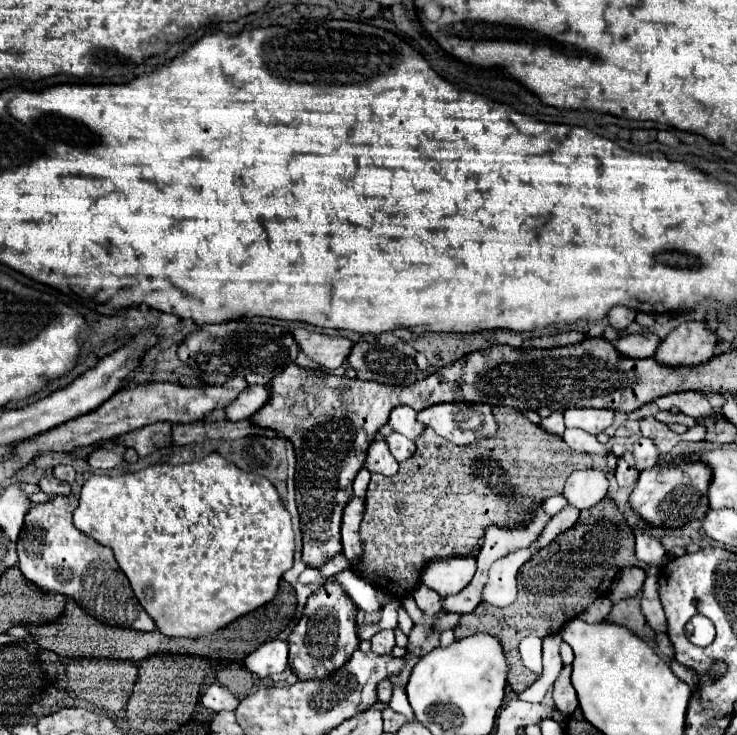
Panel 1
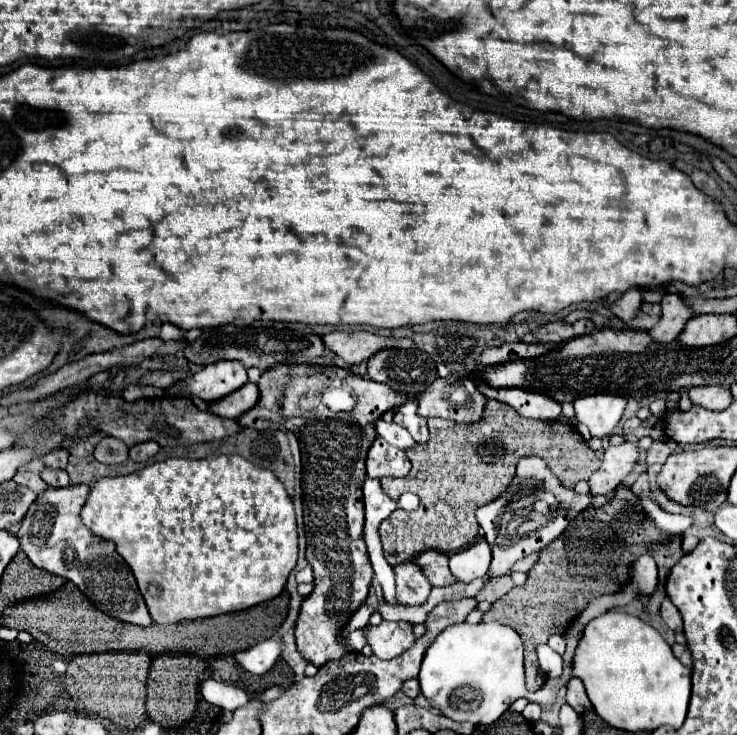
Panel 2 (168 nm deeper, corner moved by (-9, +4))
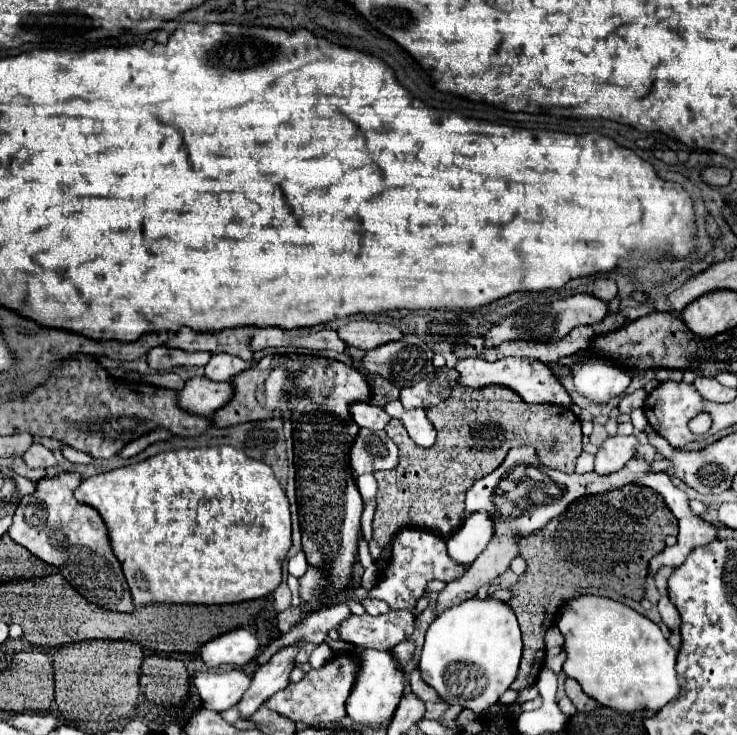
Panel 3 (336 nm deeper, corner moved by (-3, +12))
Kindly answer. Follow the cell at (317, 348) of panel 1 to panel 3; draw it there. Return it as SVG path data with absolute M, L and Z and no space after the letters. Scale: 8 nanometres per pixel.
M368 320L348 322L338 330L338 334L348 346L356 346L362 350L372 350L386 342L398 341L402 338L402 332L396 326L376 324Z

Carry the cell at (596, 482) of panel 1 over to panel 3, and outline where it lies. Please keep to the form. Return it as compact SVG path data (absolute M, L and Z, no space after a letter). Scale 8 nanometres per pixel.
M610 436L604 440L596 454L596 472L612 474L618 472L632 456L636 456L636 438L634 436Z

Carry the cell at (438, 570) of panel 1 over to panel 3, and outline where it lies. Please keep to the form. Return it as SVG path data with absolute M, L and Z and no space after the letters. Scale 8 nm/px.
M488 512L470 514L464 524L446 540L448 554L460 564L472 564L494 536L494 522Z

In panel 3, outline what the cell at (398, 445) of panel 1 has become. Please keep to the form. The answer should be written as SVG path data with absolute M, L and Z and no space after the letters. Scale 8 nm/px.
M352 402L350 414L360 428L368 430L384 430L384 426L390 422L390 416L382 408L368 402L356 402L356 404Z

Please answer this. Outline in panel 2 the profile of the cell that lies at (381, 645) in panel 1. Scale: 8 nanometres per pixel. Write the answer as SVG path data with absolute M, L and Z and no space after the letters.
M382 622L378 626L366 628L368 644L380 660L390 660L402 654L414 642L412 624L408 622Z

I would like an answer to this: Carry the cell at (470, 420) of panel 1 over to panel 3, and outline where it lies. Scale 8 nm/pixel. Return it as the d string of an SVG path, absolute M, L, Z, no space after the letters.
M438 368L432 372L432 376L422 378L418 384L408 386L400 392L400 402L404 404L404 408L430 408L434 404L438 404L440 400L448 398L450 388L456 386L458 380L458 372L454 368Z

